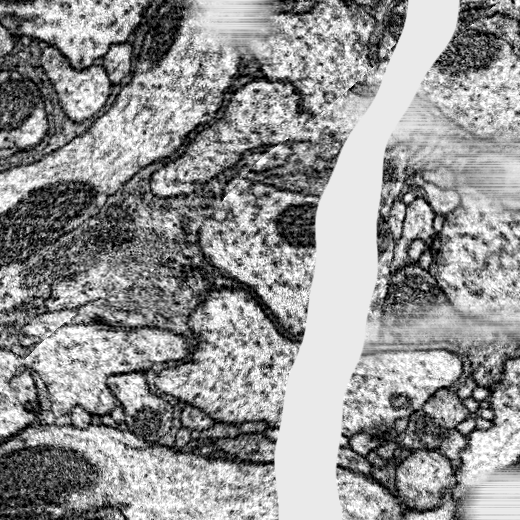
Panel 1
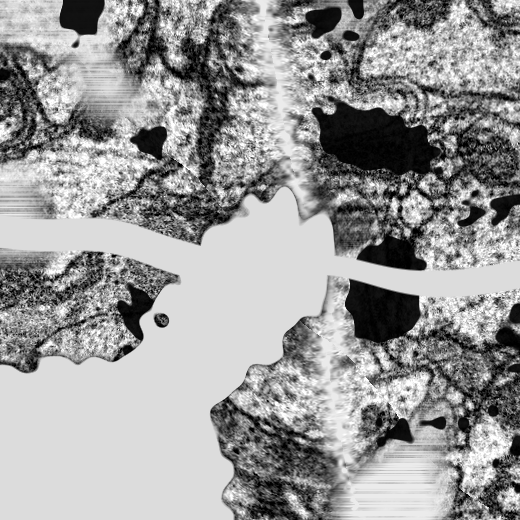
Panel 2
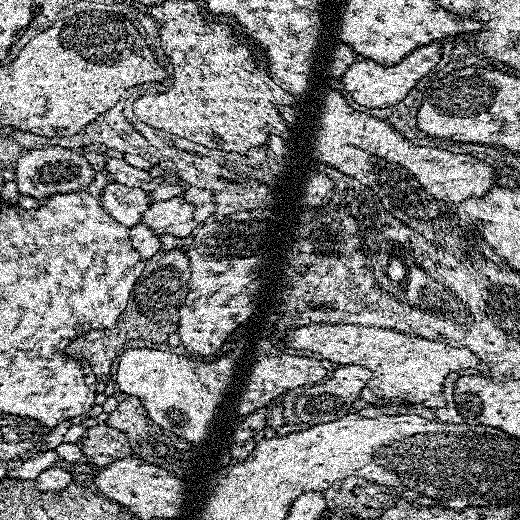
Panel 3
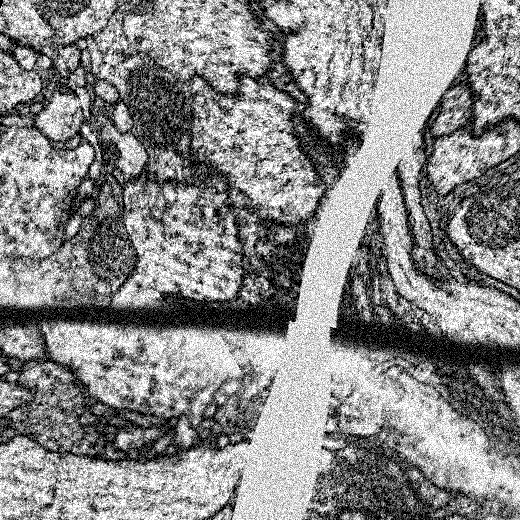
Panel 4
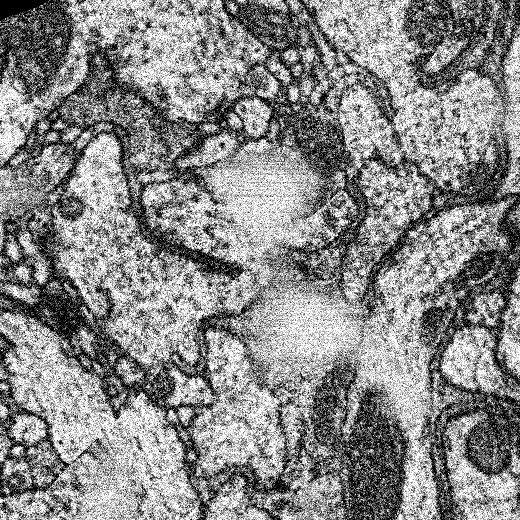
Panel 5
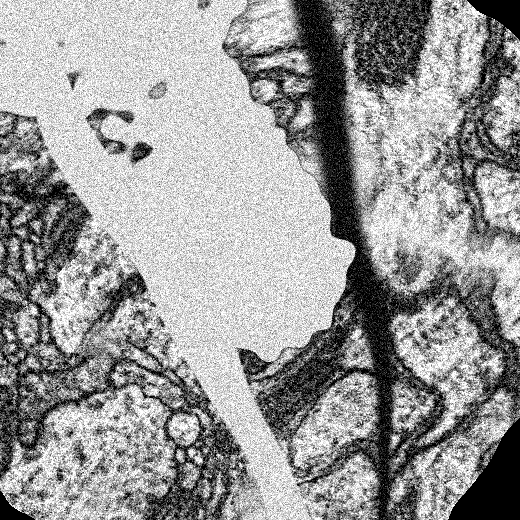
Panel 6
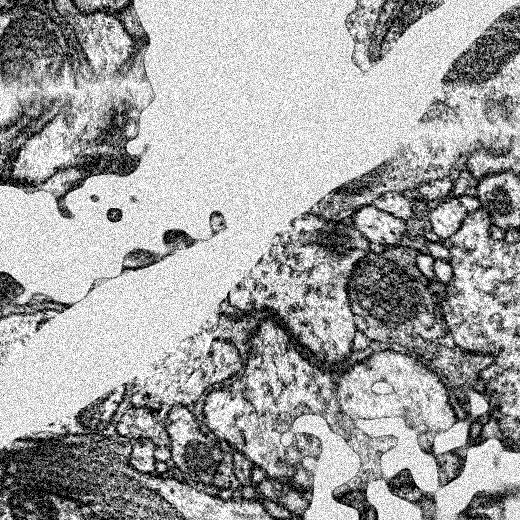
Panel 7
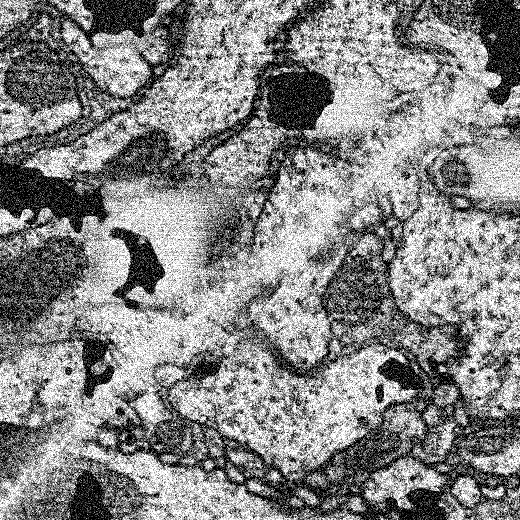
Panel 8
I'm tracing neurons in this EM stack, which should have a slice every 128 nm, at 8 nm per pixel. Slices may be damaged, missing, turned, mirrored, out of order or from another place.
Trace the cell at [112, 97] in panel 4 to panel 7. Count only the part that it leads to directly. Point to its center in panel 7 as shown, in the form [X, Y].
[431, 191]

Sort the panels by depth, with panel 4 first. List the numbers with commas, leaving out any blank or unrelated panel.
4, 7, 8, 3, 1, 5, 2, 6

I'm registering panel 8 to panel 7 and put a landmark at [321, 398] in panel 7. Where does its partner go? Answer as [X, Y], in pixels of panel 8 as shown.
[296, 393]

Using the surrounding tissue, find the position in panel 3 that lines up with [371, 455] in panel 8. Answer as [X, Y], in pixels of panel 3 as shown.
[171, 457]

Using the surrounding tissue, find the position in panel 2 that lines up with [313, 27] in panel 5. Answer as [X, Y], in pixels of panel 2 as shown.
[470, 104]

